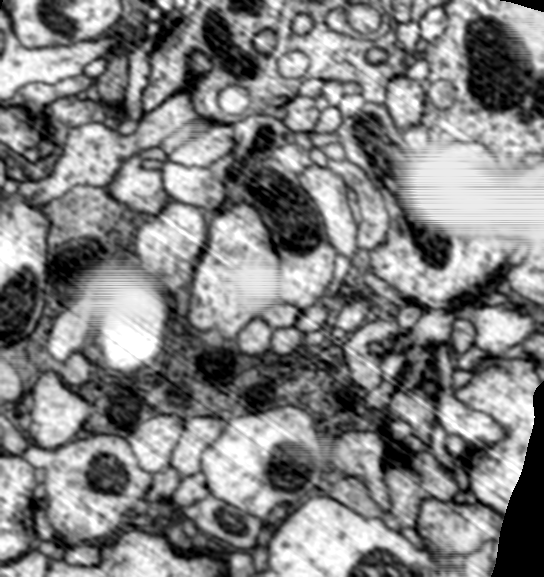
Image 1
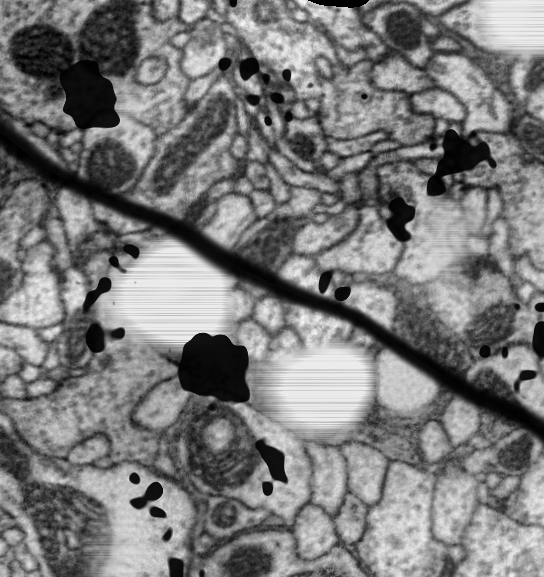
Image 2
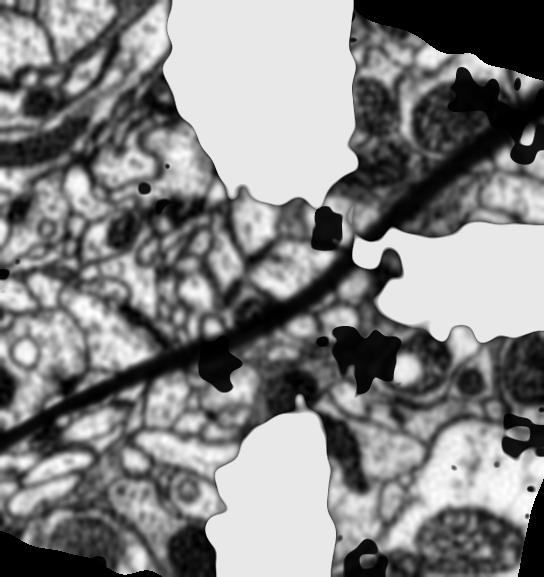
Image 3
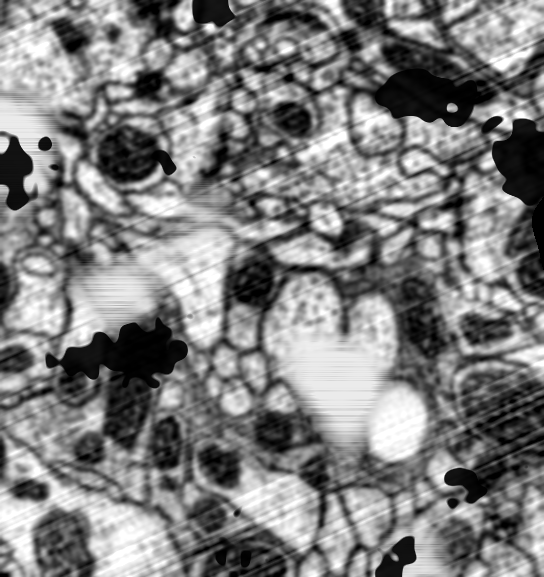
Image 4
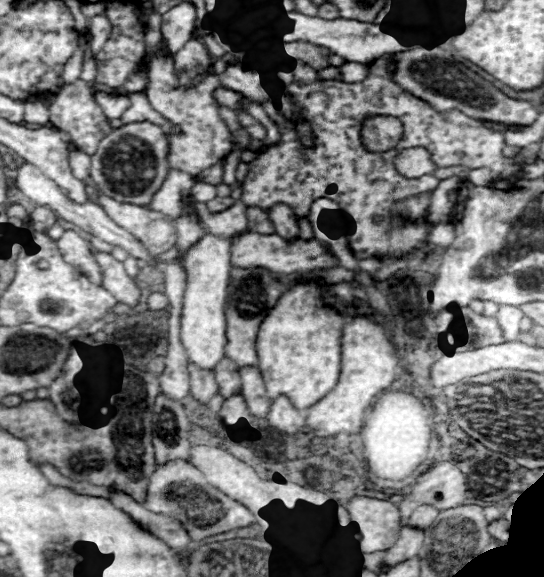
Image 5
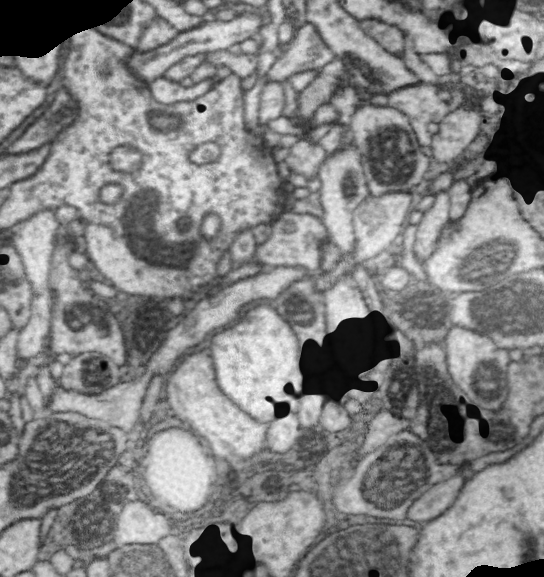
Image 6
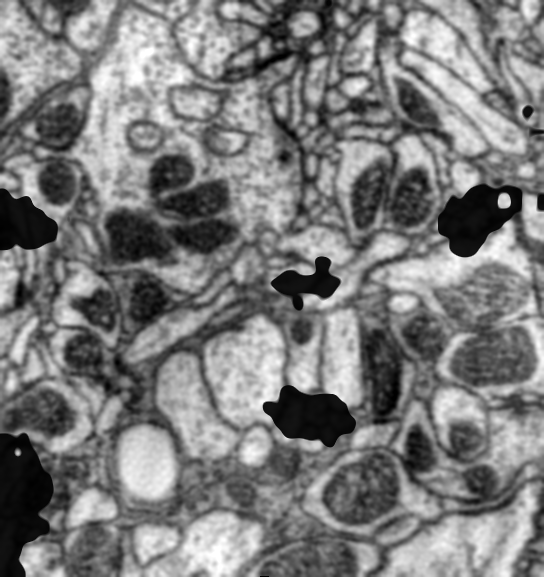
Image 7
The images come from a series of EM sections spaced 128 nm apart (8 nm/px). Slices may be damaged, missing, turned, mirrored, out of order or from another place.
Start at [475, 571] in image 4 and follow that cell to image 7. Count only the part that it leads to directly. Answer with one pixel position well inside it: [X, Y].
[55, 522]

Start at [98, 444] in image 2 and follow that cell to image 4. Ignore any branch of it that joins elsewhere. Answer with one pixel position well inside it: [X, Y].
[94, 481]

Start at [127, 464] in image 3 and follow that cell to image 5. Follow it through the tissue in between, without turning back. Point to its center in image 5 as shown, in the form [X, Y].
[42, 219]

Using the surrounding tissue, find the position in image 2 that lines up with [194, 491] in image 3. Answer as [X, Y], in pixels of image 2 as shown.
[52, 261]

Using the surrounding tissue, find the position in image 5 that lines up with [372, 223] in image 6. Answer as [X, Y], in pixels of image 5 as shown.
[161, 243]

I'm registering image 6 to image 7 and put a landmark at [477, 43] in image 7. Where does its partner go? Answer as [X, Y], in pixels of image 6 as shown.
[428, 9]

